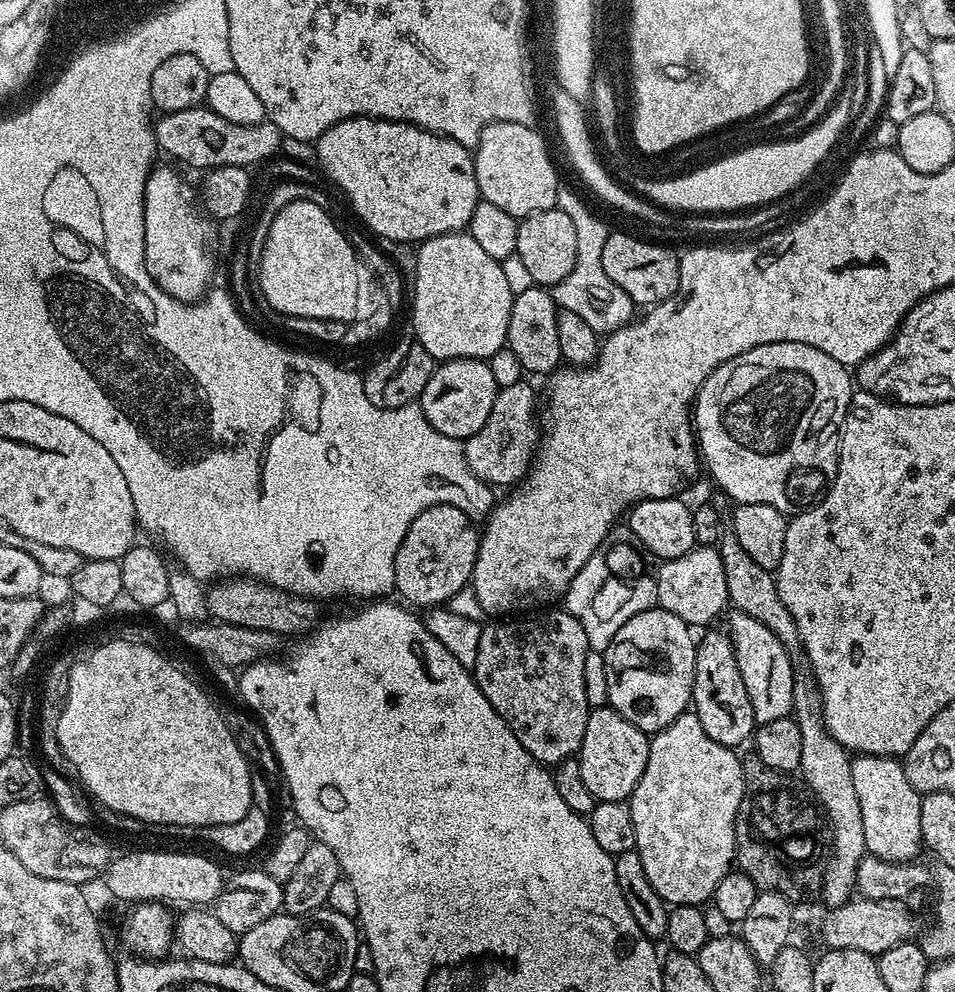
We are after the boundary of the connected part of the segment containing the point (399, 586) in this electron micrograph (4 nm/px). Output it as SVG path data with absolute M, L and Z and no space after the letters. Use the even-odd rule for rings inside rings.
M438 502L410 522L394 558L395 591L401 592L409 605L444 606L451 596L469 587L480 538L478 528L460 508L452 502Z

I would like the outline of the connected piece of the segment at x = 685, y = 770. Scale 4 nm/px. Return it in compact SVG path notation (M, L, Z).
M683 712L670 726L655 733L648 741L648 761L638 786L627 801L634 818L635 851L642 858L642 870L650 878L650 886L669 906L709 903L722 878L733 871L736 859L736 822L741 815L744 794L744 766L741 757L731 748L722 746L702 730L695 712Z

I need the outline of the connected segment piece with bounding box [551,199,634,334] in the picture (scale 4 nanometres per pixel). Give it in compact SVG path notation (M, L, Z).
M564 200L561 210L570 214L570 222L574 222L574 231L578 237L578 254L574 258L574 270L562 278L552 289L557 309L574 310L598 334L607 334L633 319L634 305L631 298L622 290L622 286L614 286L602 266L602 246L606 246L606 238L610 231L581 200Z

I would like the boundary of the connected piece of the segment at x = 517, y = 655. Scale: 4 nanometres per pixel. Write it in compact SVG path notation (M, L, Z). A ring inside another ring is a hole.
M567 610L544 612L541 616L530 617L529 620L512 619L516 618L496 618L488 622L492 624L485 623L483 625L481 638L478 641L477 662L474 669L476 684L482 690L482 694L486 694L486 702L490 702L490 706L494 706L494 710L502 718L502 722L506 722L506 726L510 726L514 738L518 738L518 742L522 742L524 749L538 763L545 766L555 766L563 760L573 759L579 753L582 738L586 734L586 722L590 711L586 702L586 682L582 679L582 669L586 667L586 654L590 651L586 642L586 630L582 630L582 622L578 622L578 618L571 616Z

